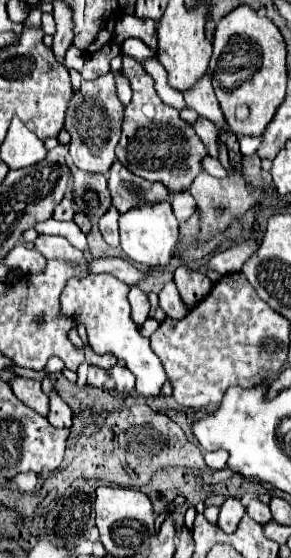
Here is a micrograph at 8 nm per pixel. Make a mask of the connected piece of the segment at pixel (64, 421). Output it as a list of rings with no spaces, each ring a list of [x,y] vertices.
[[[56,393],[50,395],[50,403],[52,411],[48,415],[48,421],[54,427],[72,427],[72,409],[60,397],[56,397]]]

